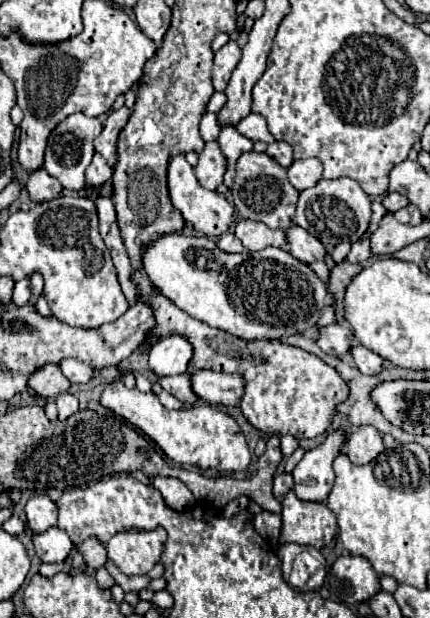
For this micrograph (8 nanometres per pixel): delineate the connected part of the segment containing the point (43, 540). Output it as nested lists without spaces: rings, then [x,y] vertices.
[[[51,527],[43,533],[31,533],[31,541],[33,541],[35,551],[43,563],[65,561],[73,547],[69,535],[59,527]]]

